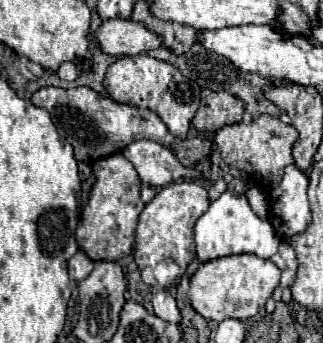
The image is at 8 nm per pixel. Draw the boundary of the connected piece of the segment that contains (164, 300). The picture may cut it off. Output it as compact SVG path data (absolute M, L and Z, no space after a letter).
M157 290L151 302L153 302L155 314L157 314L161 320L173 322L173 324L179 324L179 322L181 322L181 312L179 312L179 308L177 308L175 296L173 296L169 290Z

